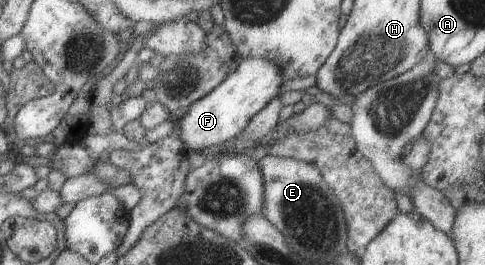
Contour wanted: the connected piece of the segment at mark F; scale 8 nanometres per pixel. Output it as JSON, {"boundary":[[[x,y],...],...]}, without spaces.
{"boundary":[[[258,57],[242,59],[219,85],[187,106],[186,112],[177,122],[182,144],[191,153],[204,153],[205,148],[218,146],[228,139],[238,137],[254,114],[274,95],[278,95],[278,85],[283,81],[281,71],[269,60]]]}

